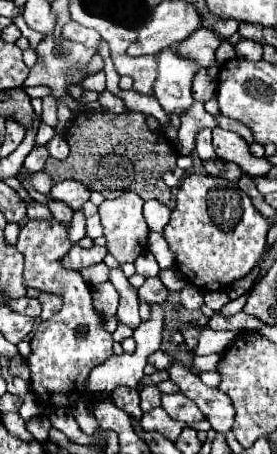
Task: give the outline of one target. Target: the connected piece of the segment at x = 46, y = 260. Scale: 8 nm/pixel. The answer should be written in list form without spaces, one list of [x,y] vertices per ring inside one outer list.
[[[30,219],[28,225],[20,231],[18,235],[18,243],[16,249],[24,255],[24,283],[28,288],[40,289],[44,293],[54,293],[58,297],[62,297],[62,309],[58,313],[54,313],[52,319],[42,321],[38,331],[34,333],[30,345],[32,345],[32,353],[28,357],[28,365],[30,365],[30,373],[32,373],[32,381],[30,387],[32,391],[38,395],[38,399],[42,403],[46,403],[48,407],[70,407],[70,403],[78,401],[78,397],[82,395],[84,401],[88,399],[86,393],[86,379],[88,373],[92,371],[92,367],[100,365],[102,361],[106,361],[112,355],[112,335],[108,331],[104,331],[104,317],[94,309],[92,305],[92,293],[88,283],[82,279],[82,275],[78,271],[68,271],[62,267],[62,257],[70,251],[72,243],[68,237],[68,225],[52,219]]]

